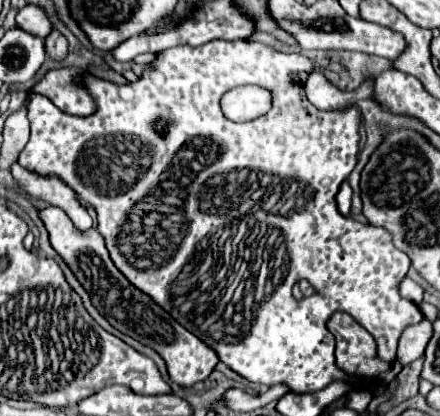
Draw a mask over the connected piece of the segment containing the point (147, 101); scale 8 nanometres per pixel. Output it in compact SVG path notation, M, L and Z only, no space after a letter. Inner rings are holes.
M213 40L199 47L183 45L164 50L162 54L158 54L156 68L152 68L150 72L140 76L138 82L128 84L128 86L116 86L108 80L96 80L92 74L86 74L86 80L84 80L86 90L92 96L92 100L96 102L96 112L90 114L90 116L66 114L58 106L54 106L52 100L46 98L44 94L38 94L38 92L30 90L28 92L28 104L26 104L28 120L30 120L30 140L28 140L28 144L22 150L18 160L24 168L28 168L32 172L54 174L54 176L62 178L64 182L68 182L70 188L76 190L76 194L84 202L94 206L94 210L98 212L98 230L104 236L110 258L118 266L118 270L124 272L124 276L138 290L146 292L168 314L180 316L180 324L188 332L198 336L204 344L208 344L228 368L232 368L234 372L248 378L254 384L264 384L268 388L272 388L276 384L284 384L284 386L292 388L296 394L318 392L318 390L326 388L328 384L332 384L336 380L342 380L350 386L350 390L356 390L360 386L368 386L372 380L364 378L364 376L344 374L336 366L336 362L332 358L334 356L334 352L332 352L332 334L326 328L326 322L330 320L330 316L334 312L350 314L360 326L364 326L374 336L378 358L384 360L384 362L394 362L396 360L396 346L398 346L398 338L400 338L402 330L408 328L410 324L420 322L422 314L420 314L416 304L412 304L410 300L404 300L400 296L400 282L404 280L406 272L410 270L410 258L408 258L408 254L404 254L402 250L398 250L394 246L392 234L388 230L380 228L380 226L360 224L360 222L352 220L350 216L342 216L336 208L334 196L336 196L340 184L348 178L348 172L352 170L352 166L356 166L358 140L360 140L360 136L358 136L358 110L356 108L348 108L346 112L316 110L306 100L302 84L292 79L292 74L300 72L305 72L309 76L317 72L317 68L313 62L306 60L300 54L282 54L282 52L276 52L270 46L260 44L260 42ZM244 84L262 84L264 88L274 90L274 106L262 118L256 118L256 120L244 122L244 124L236 124L232 120L226 120L226 116L222 114L220 98L228 90L232 90L236 86L244 86ZM158 122L166 124L166 136L156 130ZM268 124L280 124L282 142L278 144L278 148L276 148L274 142L270 144ZM310 154L316 156L316 164L302 164L304 158L310 158ZM300 278L306 278L314 286L314 290L316 290L314 298L302 298L302 302L298 302L292 296L292 286Z

